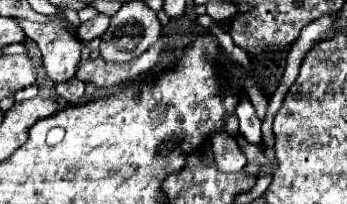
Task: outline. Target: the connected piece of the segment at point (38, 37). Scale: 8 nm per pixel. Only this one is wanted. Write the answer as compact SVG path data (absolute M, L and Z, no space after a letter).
M18 18L18 24L22 26L22 32L26 34L26 38L38 44L44 58L46 76L52 82L72 80L76 66L80 62L80 52L84 44L74 34L70 34L60 20L38 24L38 22Z

